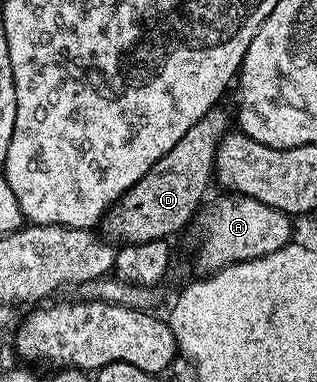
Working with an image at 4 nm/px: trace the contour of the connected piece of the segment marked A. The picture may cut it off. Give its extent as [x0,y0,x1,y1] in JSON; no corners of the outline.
[196,194,294,274]

